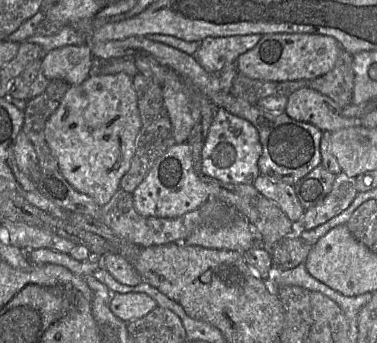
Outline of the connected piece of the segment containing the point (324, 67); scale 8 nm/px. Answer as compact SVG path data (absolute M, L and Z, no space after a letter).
M274 33L261 37L249 51L241 54L235 67L238 73L261 81L293 81L318 78L331 71L343 49L328 35L308 33Z

